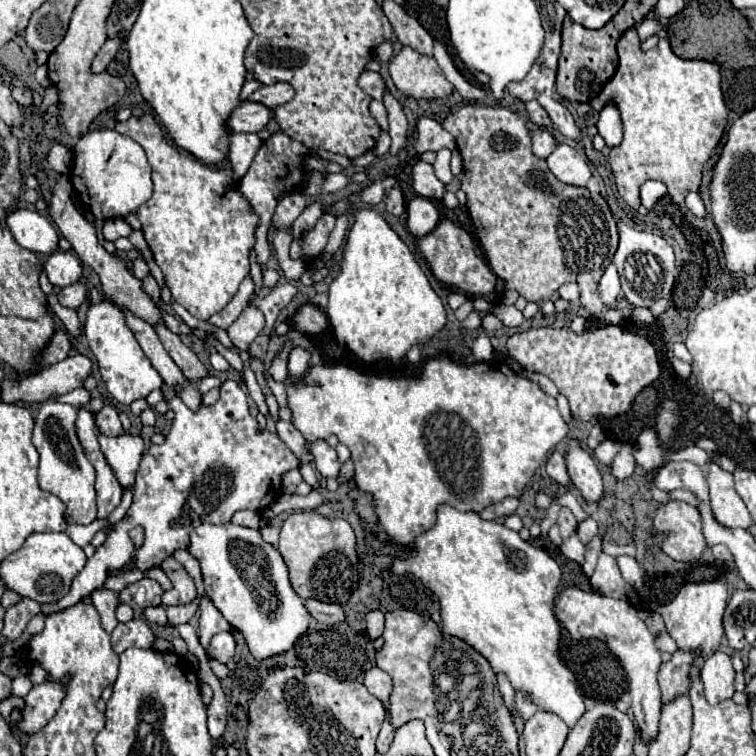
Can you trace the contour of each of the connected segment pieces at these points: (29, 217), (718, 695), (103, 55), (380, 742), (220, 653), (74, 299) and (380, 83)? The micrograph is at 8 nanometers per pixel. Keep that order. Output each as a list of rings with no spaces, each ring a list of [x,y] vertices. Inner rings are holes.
[[[14,209],[8,219],[8,229],[20,247],[30,249],[34,253],[50,255],[58,247],[58,233],[50,219],[42,217],[32,209]]]
[[[716,651],[706,659],[700,677],[704,683],[704,697],[710,705],[716,705],[734,695],[734,675],[732,661],[726,653]]]
[[[118,37],[108,39],[108,41],[102,45],[102,49],[98,51],[98,55],[96,55],[94,63],[92,63],[92,73],[102,73],[102,71],[106,71],[106,67],[116,59],[116,55],[118,55],[118,51],[122,49],[124,41],[126,41],[126,37],[122,37],[122,39],[118,39]]]
[[[384,721],[382,723],[382,729],[380,729],[380,735],[376,739],[376,751],[380,755],[384,755],[392,743],[392,737],[394,737],[394,727],[390,725],[390,721]]]
[[[216,633],[210,641],[210,653],[220,663],[228,663],[228,659],[234,655],[234,649],[236,649],[236,641],[232,633]]]
[[[72,283],[68,287],[64,287],[60,293],[58,293],[58,301],[60,305],[64,307],[70,307],[70,309],[78,309],[86,299],[86,285],[84,283]]]
[[[362,71],[362,75],[358,77],[358,85],[376,101],[382,101],[384,95],[384,79],[380,77],[380,73],[372,73],[372,71]]]

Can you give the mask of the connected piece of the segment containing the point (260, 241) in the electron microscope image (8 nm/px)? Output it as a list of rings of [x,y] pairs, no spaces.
[[[274,133],[268,141],[262,143],[260,151],[256,153],[248,173],[240,179],[238,183],[238,191],[242,193],[242,197],[246,197],[246,201],[250,203],[252,211],[258,215],[258,227],[256,227],[256,253],[258,253],[258,263],[266,263],[268,257],[270,257],[270,245],[268,245],[268,227],[270,227],[270,221],[272,221],[272,215],[274,215],[274,209],[276,209],[276,203],[280,199],[282,193],[286,191],[292,191],[294,187],[302,187],[304,183],[304,165],[302,165],[302,159],[310,155],[308,147],[290,139],[288,135],[284,133]]]

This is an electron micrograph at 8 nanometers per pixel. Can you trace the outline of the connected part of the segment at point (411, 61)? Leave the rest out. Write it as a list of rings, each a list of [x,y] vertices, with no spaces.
[[[402,47],[390,61],[390,77],[400,93],[414,99],[442,99],[454,91],[436,59],[420,55],[412,47]]]

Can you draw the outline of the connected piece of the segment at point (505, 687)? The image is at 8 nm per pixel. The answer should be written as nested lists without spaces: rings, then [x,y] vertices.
[[[498,673],[498,689],[502,693],[502,701],[508,707],[508,711],[514,715],[516,711],[516,701],[514,701],[514,689],[510,685],[510,681],[506,681],[506,677],[502,677],[502,673]]]

